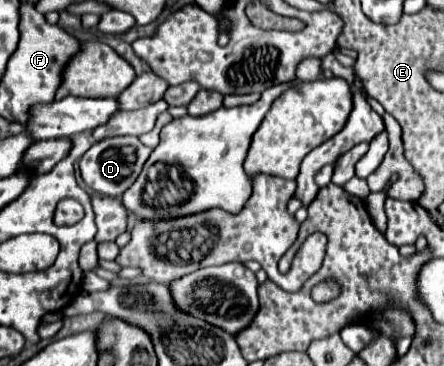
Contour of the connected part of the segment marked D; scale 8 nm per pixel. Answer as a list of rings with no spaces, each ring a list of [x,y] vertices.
[[[115,136],[115,138],[105,138],[95,142],[81,158],[79,168],[81,168],[81,178],[91,186],[95,192],[103,196],[121,196],[141,174],[141,168],[145,160],[149,158],[151,150],[139,142],[139,138],[133,136]]]

